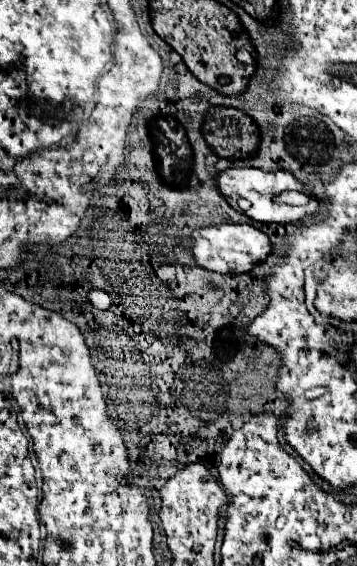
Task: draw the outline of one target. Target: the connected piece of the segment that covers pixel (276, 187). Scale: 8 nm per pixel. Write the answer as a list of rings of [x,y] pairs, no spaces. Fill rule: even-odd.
[[[230,167],[230,169],[224,169],[224,171],[216,173],[214,185],[220,191],[220,195],[224,195],[224,199],[228,201],[230,207],[234,207],[236,211],[242,211],[244,215],[248,215],[250,219],[260,221],[260,223],[292,223],[292,221],[302,219],[304,215],[312,215],[318,209],[318,199],[314,199],[314,197],[304,207],[292,207],[292,205],[286,205],[286,203],[282,203],[278,199],[278,195],[284,193],[284,191],[302,191],[304,189],[292,177],[292,173],[288,173],[288,171],[266,173],[262,169],[252,169],[252,167],[246,167],[246,169]],[[242,199],[248,201],[248,207],[246,209],[242,209],[238,205],[238,201],[242,201]]]

